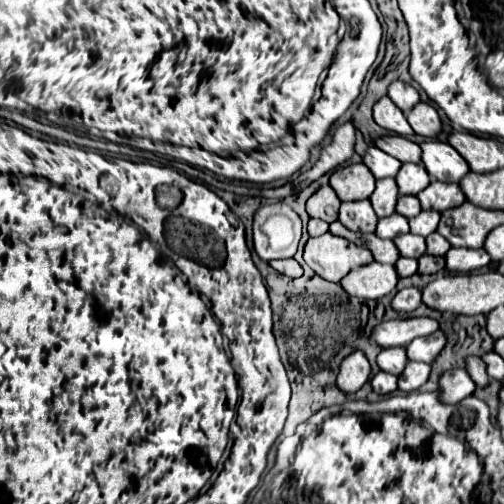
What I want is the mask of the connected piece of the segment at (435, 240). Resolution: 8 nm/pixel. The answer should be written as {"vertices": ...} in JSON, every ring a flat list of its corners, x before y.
{"vertices":[[430,233,430,237,426,237,426,245,430,255,446,255,450,249,450,243,438,233]]}

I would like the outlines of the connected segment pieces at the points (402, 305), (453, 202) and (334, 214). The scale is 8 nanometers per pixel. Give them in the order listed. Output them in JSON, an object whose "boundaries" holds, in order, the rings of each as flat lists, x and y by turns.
{"boundaries":[[[408,287,408,289,402,289,394,295,392,299,392,309,398,311,398,313,408,313,408,311,414,311,418,305,420,305,420,291,416,287]],[[432,181,416,197,420,199,424,211,446,211,466,201,458,183,440,183,440,181]],[[330,185,320,187,310,199,308,199,308,215,322,219,326,223,332,223,338,219,338,209,340,209,340,199,334,193,334,189]]]}

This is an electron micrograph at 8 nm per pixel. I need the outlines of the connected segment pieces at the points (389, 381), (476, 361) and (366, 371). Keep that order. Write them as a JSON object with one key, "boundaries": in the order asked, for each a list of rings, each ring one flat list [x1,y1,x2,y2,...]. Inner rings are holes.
{"boundaries":[[[376,373,372,379,370,379,370,385,372,385,372,391,380,393,380,395,388,395,388,393,394,393,396,391,396,375,390,375,390,373]],[[470,357,470,361,466,361,466,373,470,373,470,379,476,383,476,387,488,385,486,365,480,357]],[[354,351,340,363,336,387,342,393,350,395,350,393,358,391,368,379,370,379,370,363,362,351]]]}

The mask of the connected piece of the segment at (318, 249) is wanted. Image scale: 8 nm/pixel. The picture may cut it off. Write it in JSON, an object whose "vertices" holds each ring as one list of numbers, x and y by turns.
{"vertices":[[324,233,308,239,304,247,304,261,322,279,338,283,352,267,366,265,374,261,374,257,366,247,358,247,356,243,332,233]]}

